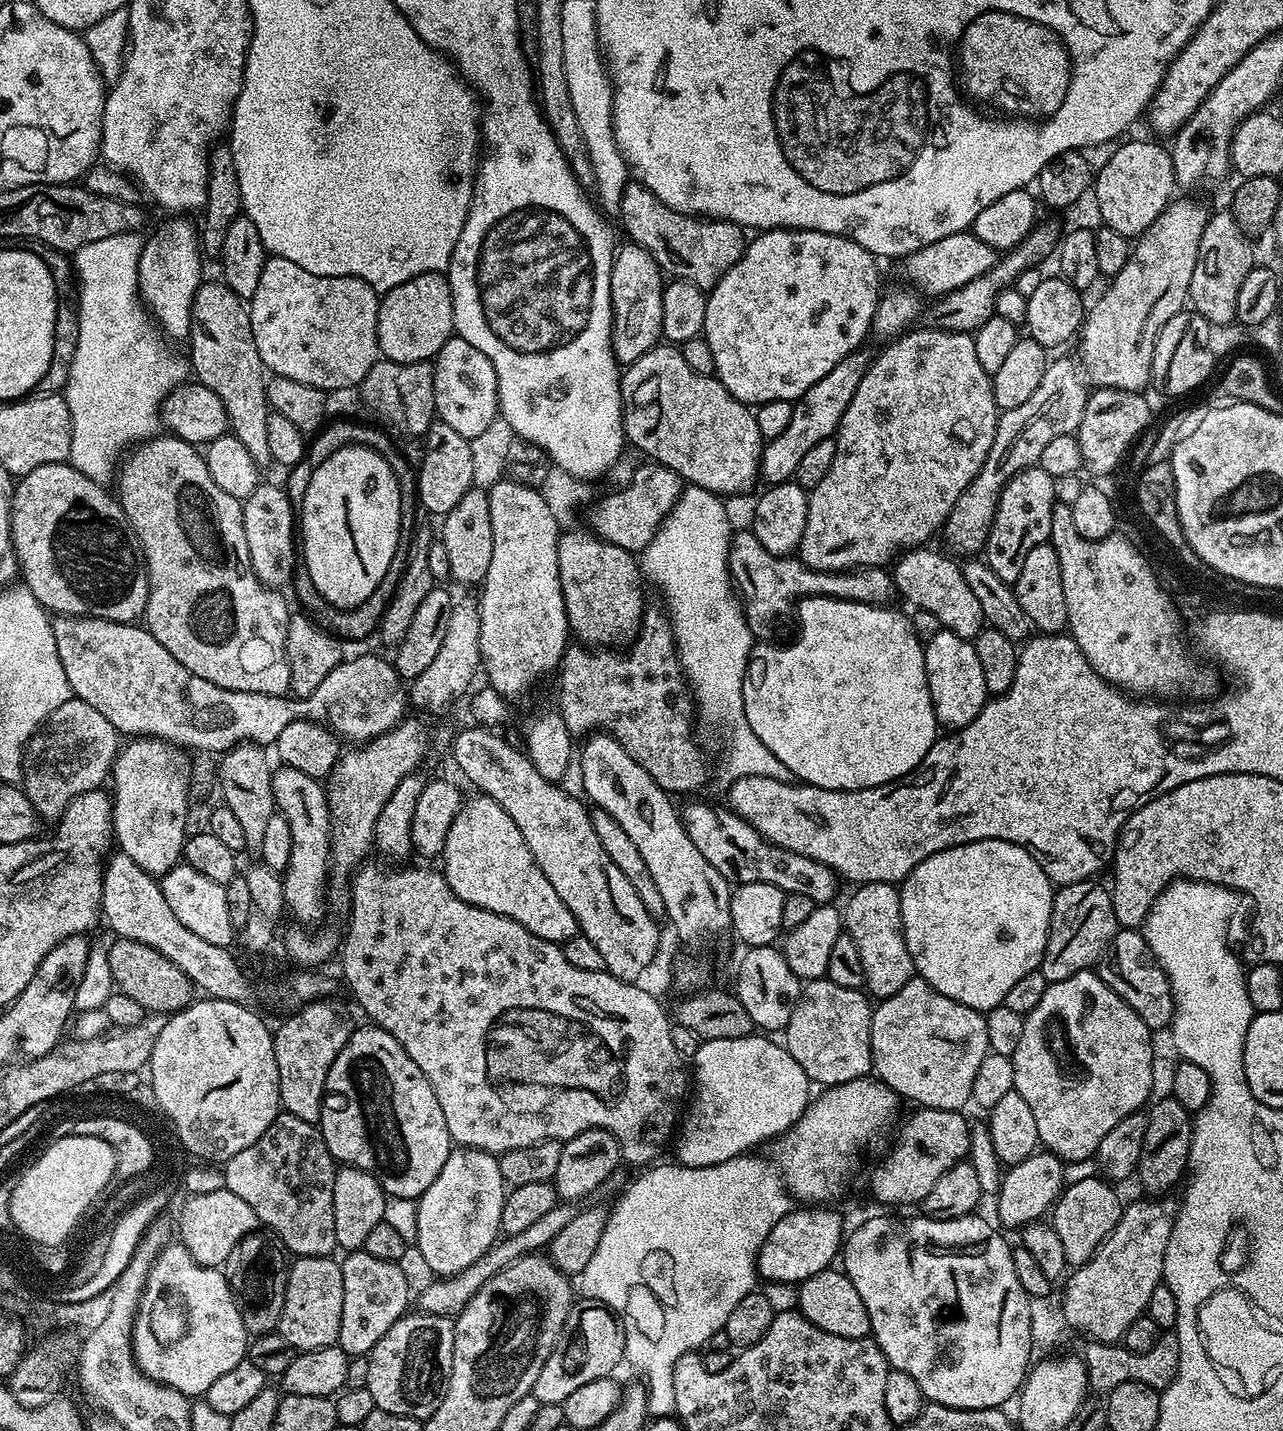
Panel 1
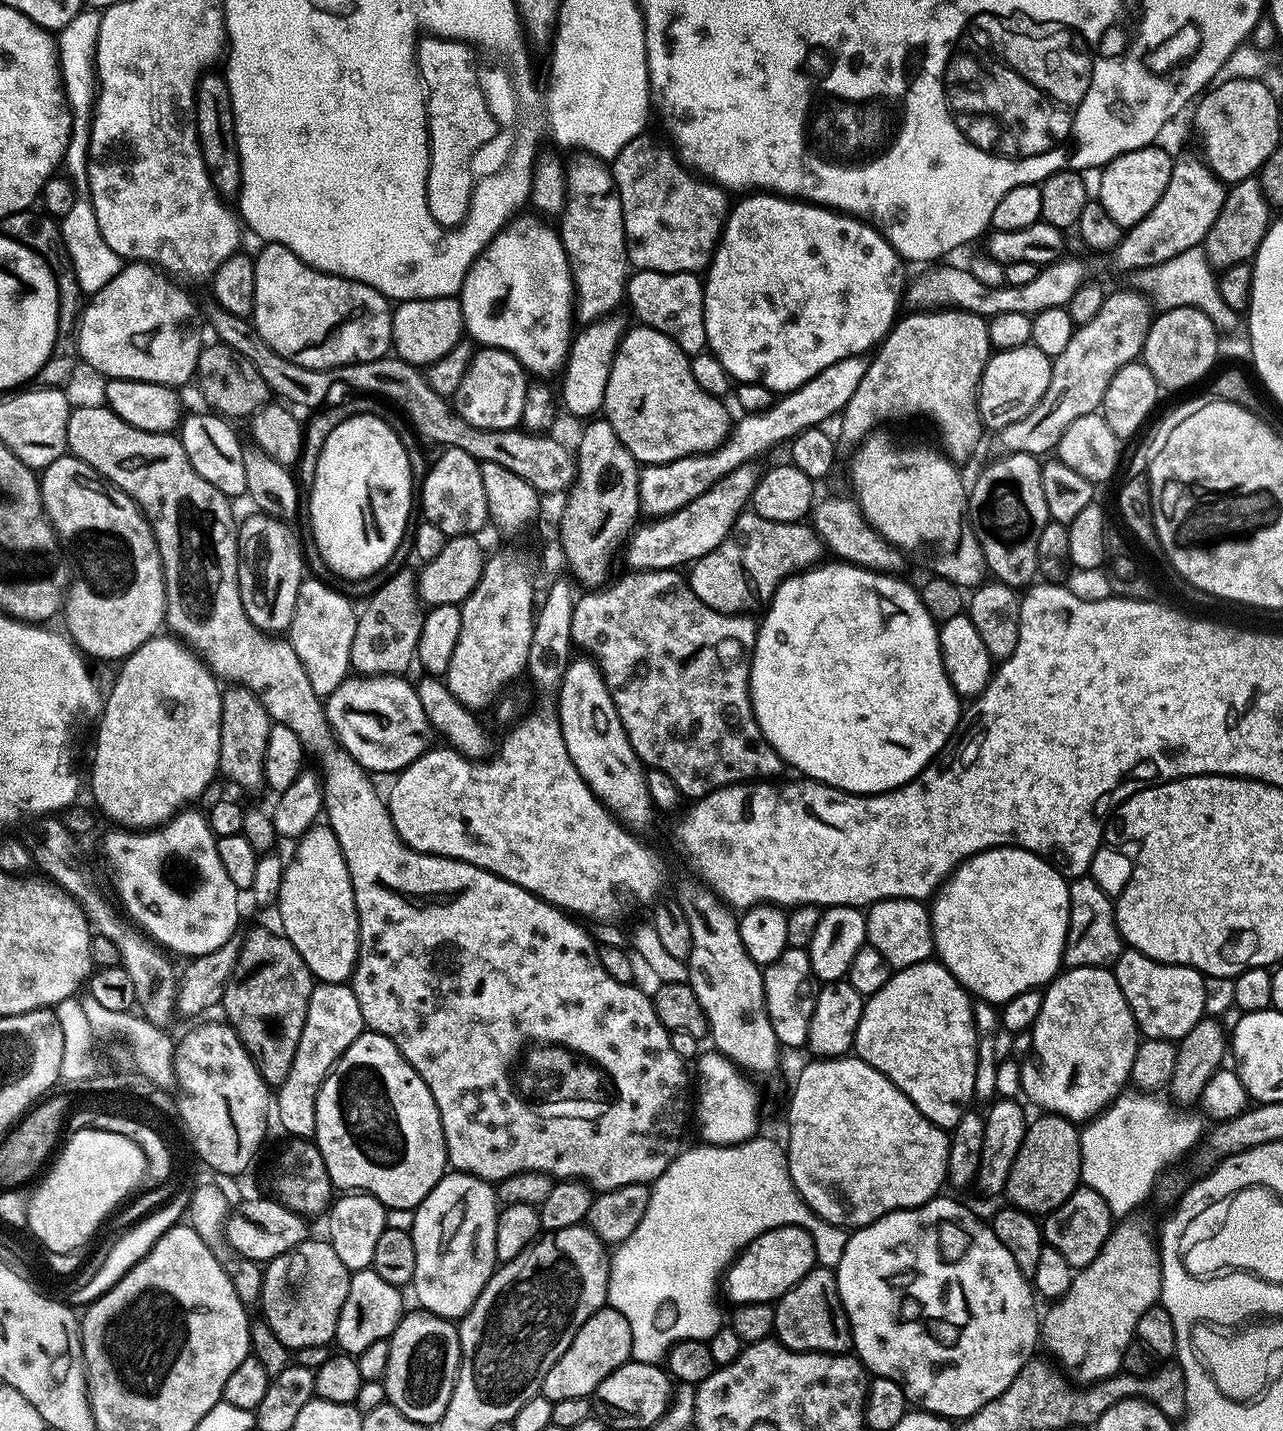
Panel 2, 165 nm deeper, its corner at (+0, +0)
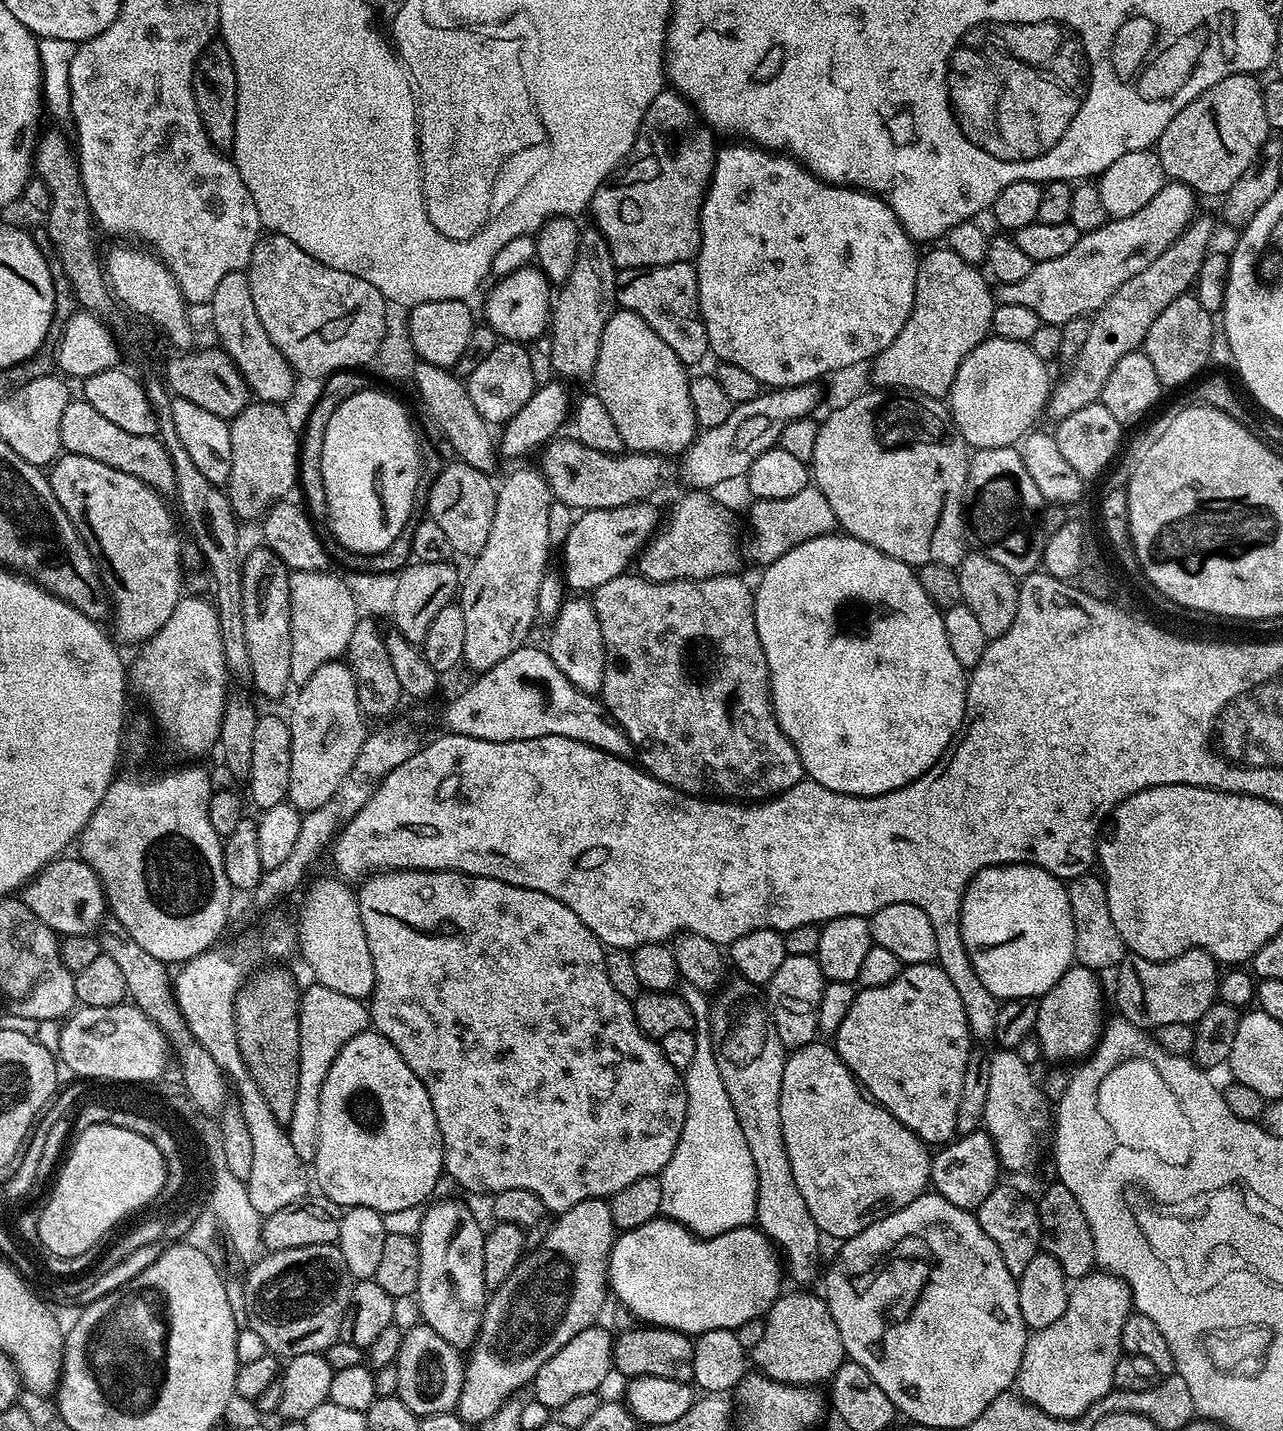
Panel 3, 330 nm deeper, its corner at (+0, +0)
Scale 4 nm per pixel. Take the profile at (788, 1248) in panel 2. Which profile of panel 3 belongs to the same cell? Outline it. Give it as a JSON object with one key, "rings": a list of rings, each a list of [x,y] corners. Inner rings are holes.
{"rings":[[[657,1218],[637,1228],[621,1231],[612,1242],[608,1259],[608,1287],[634,1315],[637,1321],[657,1328],[673,1328],[696,1338],[701,1332],[735,1329],[742,1322],[759,1320],[781,1295],[782,1257],[775,1244],[760,1231],[749,1226],[726,1230],[726,1234],[698,1238],[676,1220]]]}

